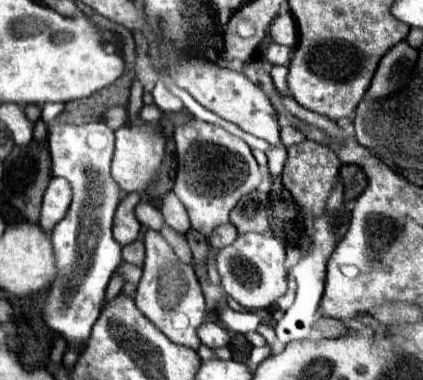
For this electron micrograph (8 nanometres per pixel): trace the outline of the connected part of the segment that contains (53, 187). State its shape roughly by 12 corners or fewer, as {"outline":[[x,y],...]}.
{"outline":[[52,177],[42,201],[40,225],[50,233],[66,215],[70,183]]}

